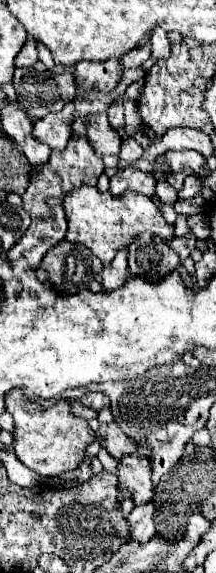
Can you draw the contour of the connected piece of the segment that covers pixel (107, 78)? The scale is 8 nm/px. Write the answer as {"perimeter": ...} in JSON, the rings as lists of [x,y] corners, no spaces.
{"perimeter":[[[109,59],[109,61],[79,61],[75,65],[75,79],[77,79],[77,91],[87,93],[91,89],[95,91],[113,91],[117,83],[121,81],[121,61]]]}

